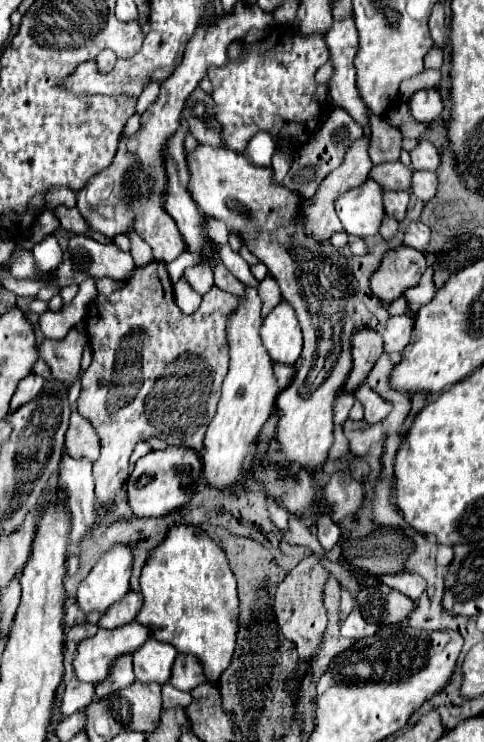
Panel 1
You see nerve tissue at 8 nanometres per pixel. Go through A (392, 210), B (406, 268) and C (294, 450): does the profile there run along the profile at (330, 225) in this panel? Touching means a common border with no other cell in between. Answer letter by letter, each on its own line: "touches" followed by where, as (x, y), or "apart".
A: apart
B: apart
C: touches (305, 230)

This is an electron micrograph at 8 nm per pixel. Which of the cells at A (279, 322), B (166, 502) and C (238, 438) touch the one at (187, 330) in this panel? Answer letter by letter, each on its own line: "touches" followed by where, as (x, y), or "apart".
A: apart
B: touches (185, 446)
C: touches (224, 378)

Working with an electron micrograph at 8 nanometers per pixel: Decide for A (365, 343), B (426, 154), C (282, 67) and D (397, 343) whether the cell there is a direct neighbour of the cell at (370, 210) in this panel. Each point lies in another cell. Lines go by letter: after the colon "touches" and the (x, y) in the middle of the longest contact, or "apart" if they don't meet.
A: apart
B: apart
C: apart
D: apart

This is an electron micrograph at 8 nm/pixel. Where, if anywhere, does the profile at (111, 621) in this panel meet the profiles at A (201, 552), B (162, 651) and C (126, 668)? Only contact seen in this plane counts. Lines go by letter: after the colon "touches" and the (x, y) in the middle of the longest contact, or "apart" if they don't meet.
A: touches (141, 605)
B: apart
C: apart

